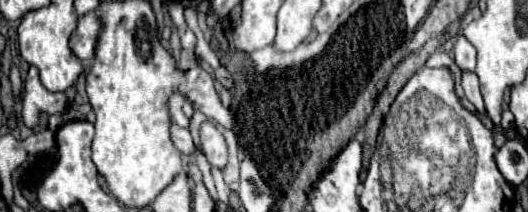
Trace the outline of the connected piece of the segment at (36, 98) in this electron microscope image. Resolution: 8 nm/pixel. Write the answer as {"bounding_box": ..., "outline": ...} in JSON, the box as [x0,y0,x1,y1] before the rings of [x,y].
{"bounding_box":[24,66,66,128],"outline":[[[32,66],[26,76],[26,94],[24,94],[24,124],[28,128],[34,128],[38,124],[38,114],[62,114],[66,110],[66,96],[62,92],[54,94],[48,92],[38,76],[38,70]]]}

